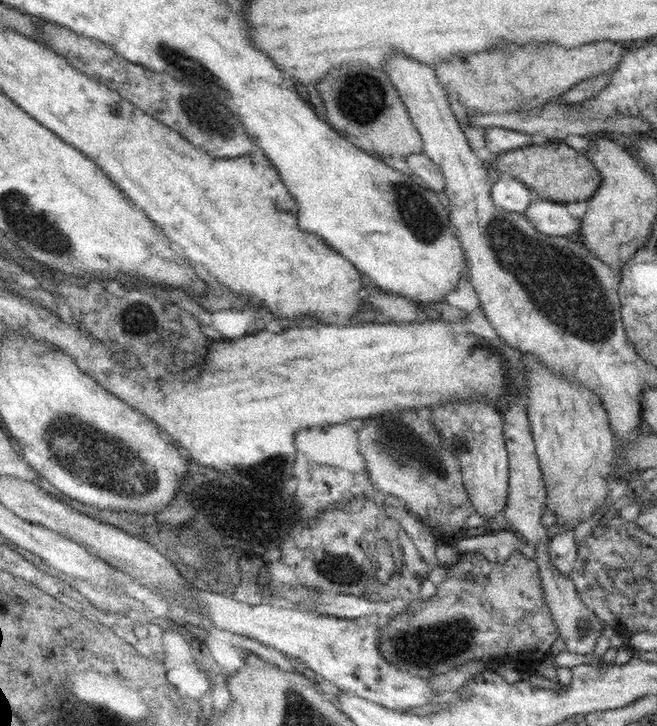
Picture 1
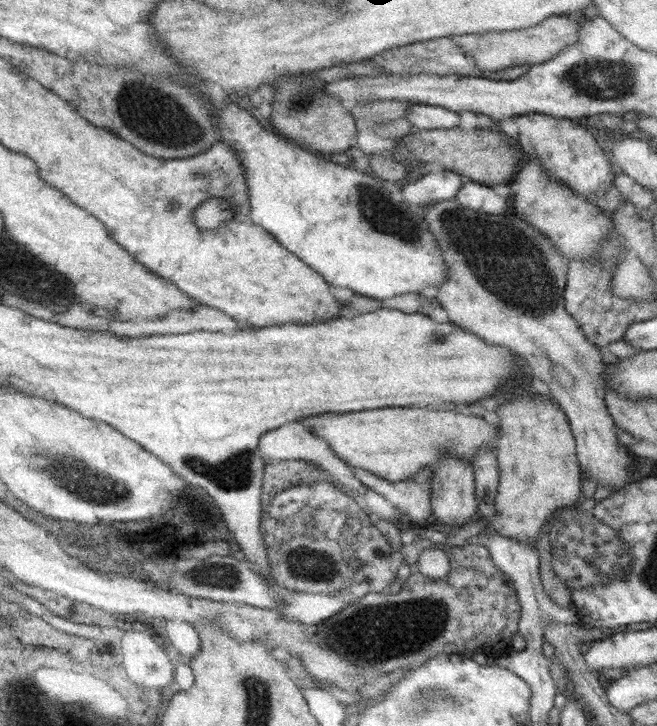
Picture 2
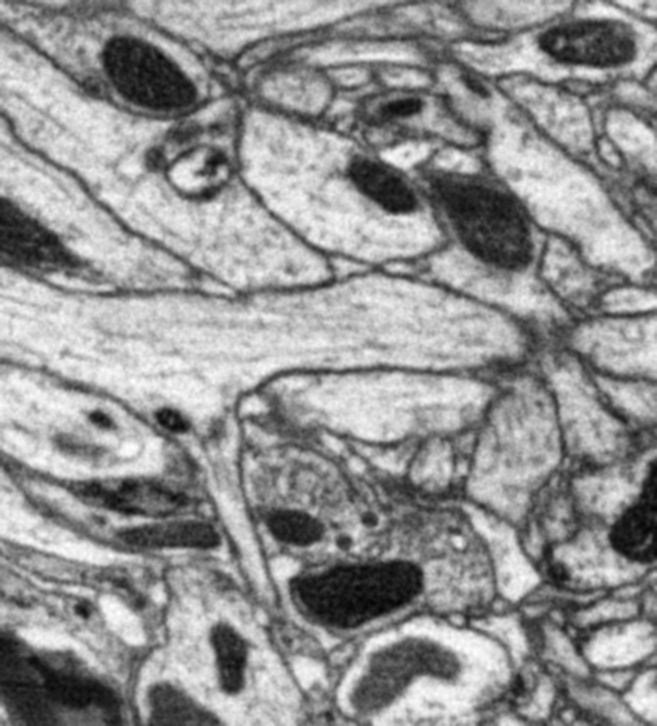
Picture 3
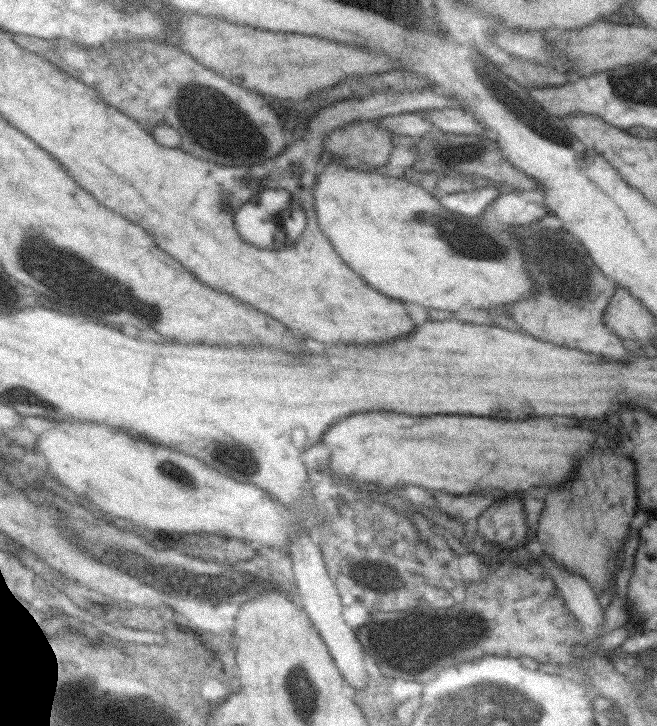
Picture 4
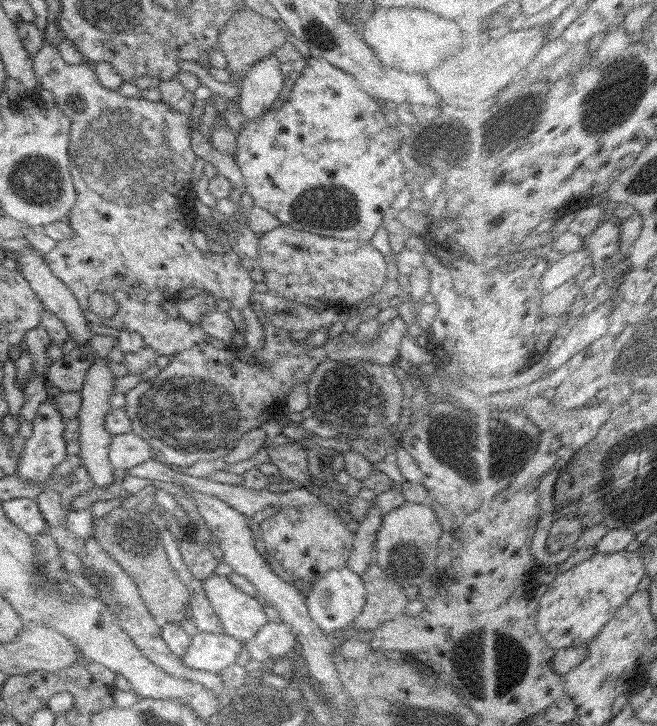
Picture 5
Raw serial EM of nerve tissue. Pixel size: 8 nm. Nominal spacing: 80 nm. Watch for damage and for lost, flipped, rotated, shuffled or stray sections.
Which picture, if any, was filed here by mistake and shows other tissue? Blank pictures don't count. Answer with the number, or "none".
5

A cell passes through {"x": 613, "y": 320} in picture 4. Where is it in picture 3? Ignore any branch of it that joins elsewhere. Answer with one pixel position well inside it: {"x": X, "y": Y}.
{"x": 561, "y": 269}

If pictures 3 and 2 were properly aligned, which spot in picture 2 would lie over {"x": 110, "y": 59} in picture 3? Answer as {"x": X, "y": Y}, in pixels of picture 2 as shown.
{"x": 126, "y": 101}

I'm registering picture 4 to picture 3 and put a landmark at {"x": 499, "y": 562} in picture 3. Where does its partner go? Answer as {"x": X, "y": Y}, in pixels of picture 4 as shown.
{"x": 572, "y": 607}

